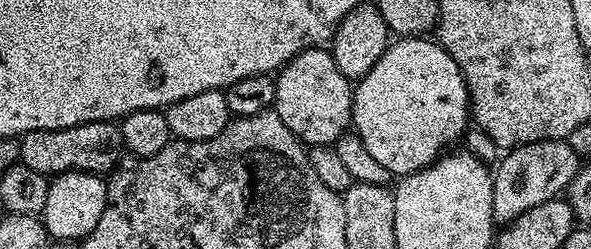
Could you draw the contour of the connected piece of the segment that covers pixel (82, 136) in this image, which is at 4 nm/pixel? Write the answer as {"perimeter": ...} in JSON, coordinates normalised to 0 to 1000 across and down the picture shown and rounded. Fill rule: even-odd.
{"perimeter":[[[169,482],[107,522],[52,522],[46,542],[34,550],[32,618],[32,651],[39,667],[52,667],[52,683],[66,683],[66,699],[85,715],[98,707],[102,691],[183,699],[208,639],[205,518],[196,494]]]}

